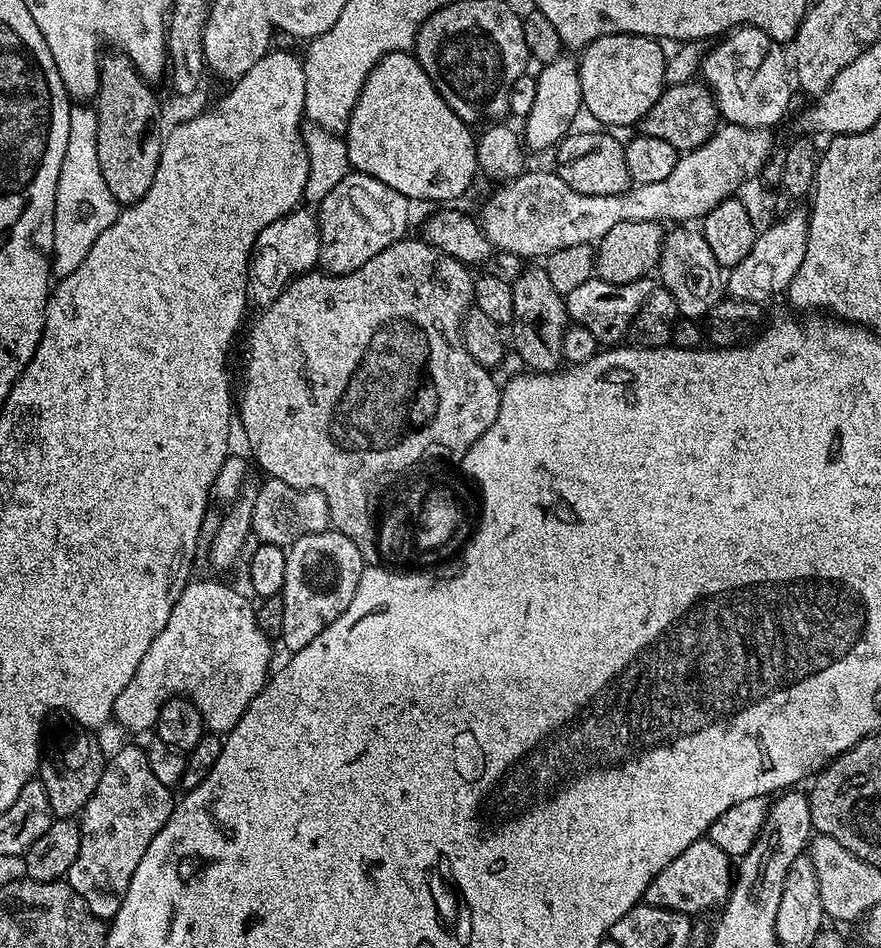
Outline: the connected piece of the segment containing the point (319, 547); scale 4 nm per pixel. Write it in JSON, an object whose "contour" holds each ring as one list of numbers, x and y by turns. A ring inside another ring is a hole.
{"contour":[[335,530,306,533,289,545,286,551,286,582,279,594,282,598,282,630,279,639,284,640,289,653,294,653,310,646,310,642,314,642,314,638,318,638,318,634,322,634,322,630,326,630,326,626,330,626,330,622,334,622,334,618,338,618,342,610,350,606,354,600,354,590,358,590,358,578,365,572,366,565,358,546,354,546,346,534]]}

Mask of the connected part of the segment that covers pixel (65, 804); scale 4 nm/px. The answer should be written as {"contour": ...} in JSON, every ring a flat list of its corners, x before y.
{"contour":[[64,718,56,728,56,741,49,752,47,749,38,769,38,779,44,783,46,798,50,798,53,817,79,817,102,778,106,752,100,749,99,742,92,736,95,735,89,729,83,728,80,721,71,718]]}

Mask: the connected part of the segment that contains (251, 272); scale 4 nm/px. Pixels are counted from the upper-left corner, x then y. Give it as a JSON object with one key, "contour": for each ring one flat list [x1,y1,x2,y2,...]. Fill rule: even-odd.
{"contour":[[297,206,282,218,270,222,258,234,252,258,248,262,248,294,257,305,267,306,297,276,313,271,319,265,320,234,317,213,308,206]]}

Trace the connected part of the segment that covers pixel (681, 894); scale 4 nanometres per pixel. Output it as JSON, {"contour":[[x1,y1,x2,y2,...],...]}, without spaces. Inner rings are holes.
{"contour":[[705,838,686,846,686,850,682,850,682,854,678,854,678,858,666,866,666,870,656,875,654,882,650,882,644,892,643,903,685,914,704,914,702,912,707,908,719,909,728,899,733,879,733,861,725,852,718,850,712,840]]}

